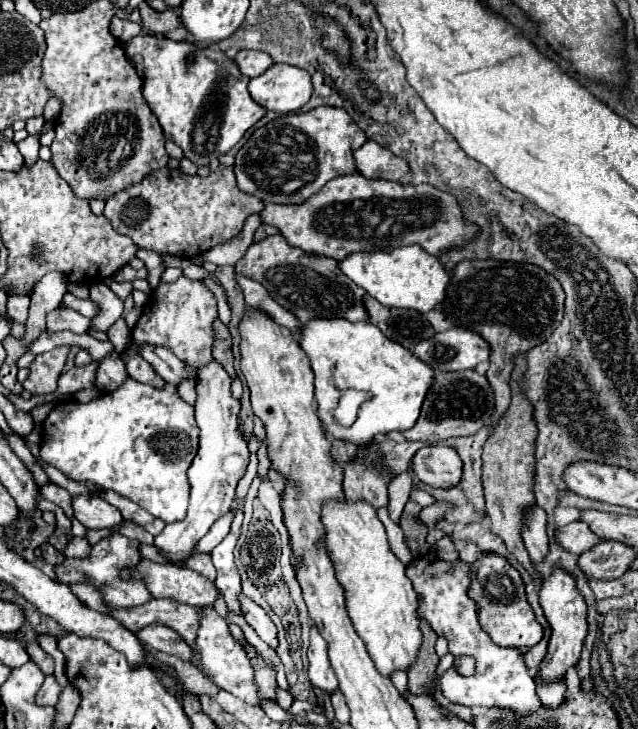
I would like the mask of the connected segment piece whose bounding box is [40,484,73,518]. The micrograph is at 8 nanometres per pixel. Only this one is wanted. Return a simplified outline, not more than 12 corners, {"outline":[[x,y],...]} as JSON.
{"outline":[[56,484],[40,488],[42,498],[58,504],[72,516],[71,495]]}

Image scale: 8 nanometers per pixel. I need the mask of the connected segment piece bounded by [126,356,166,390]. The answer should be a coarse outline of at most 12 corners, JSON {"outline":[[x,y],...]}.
{"outline":[[142,356],[128,358],[126,370],[136,382],[160,388],[166,382]]}

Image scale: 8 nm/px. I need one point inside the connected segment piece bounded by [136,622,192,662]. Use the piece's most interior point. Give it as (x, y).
(160, 637)

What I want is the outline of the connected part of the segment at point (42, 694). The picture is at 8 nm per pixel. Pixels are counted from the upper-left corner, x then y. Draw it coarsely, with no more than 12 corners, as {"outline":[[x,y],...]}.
{"outline":[[46,676],[36,694],[38,706],[56,706],[60,686]]}

